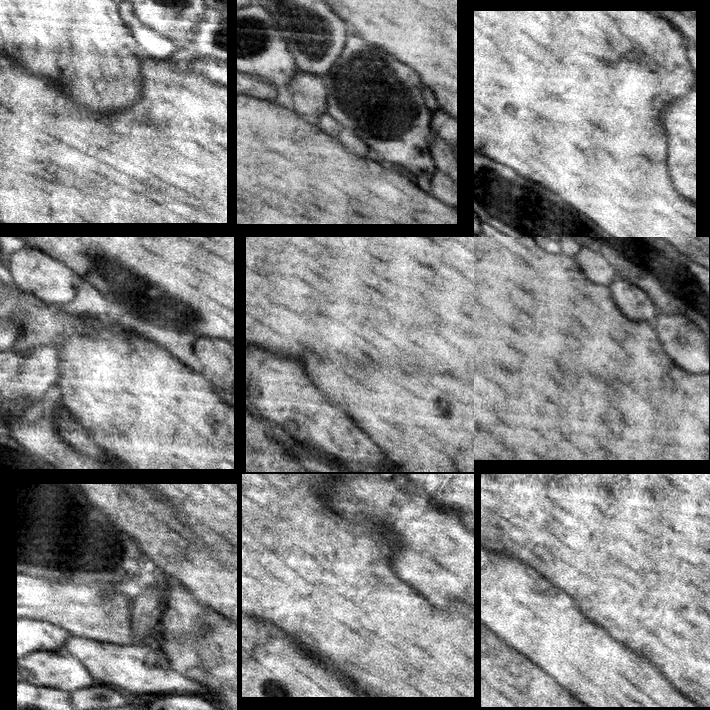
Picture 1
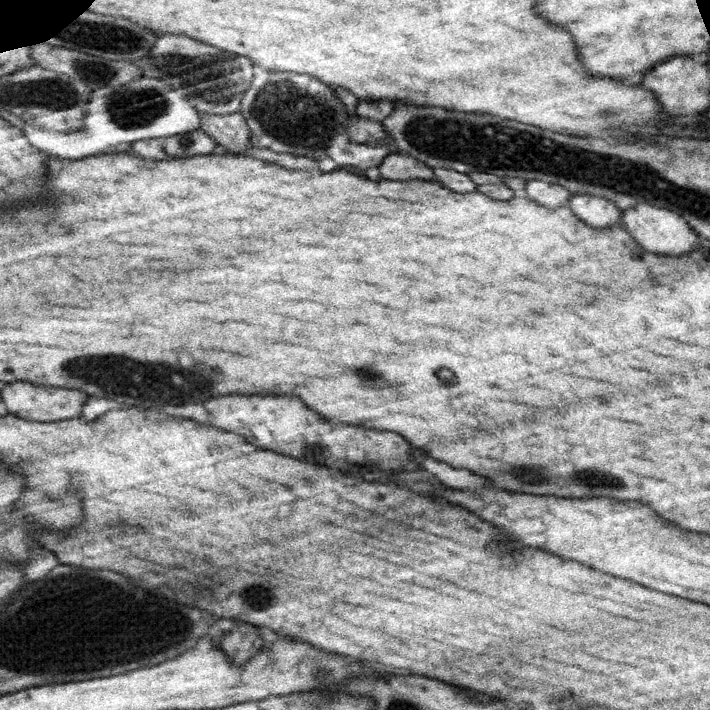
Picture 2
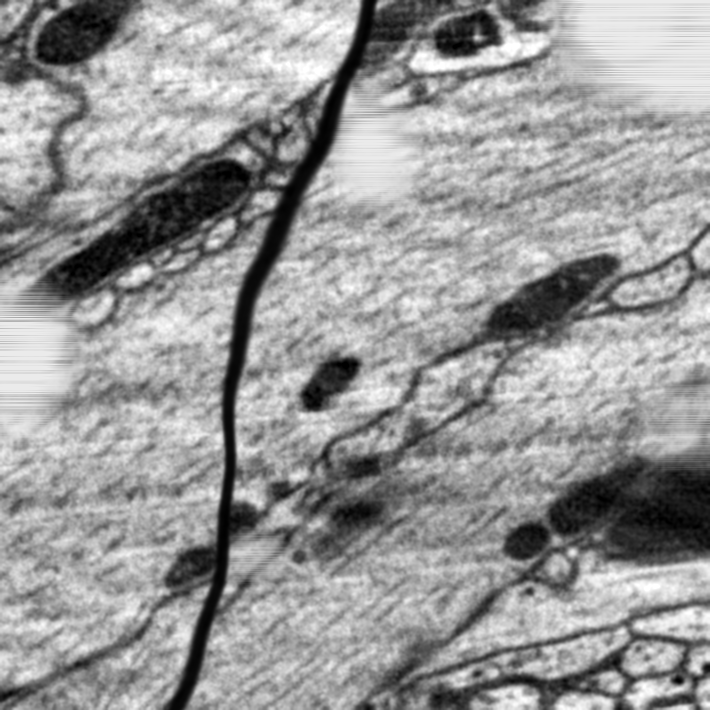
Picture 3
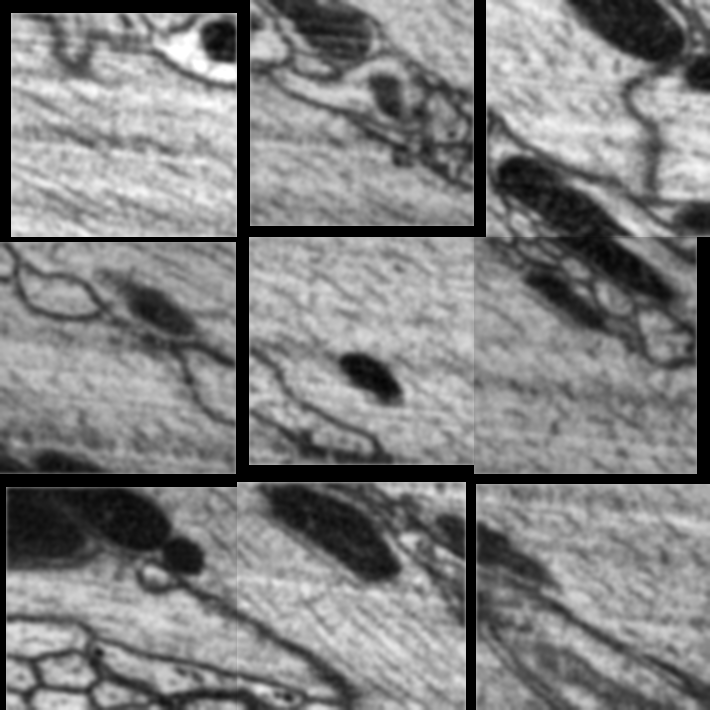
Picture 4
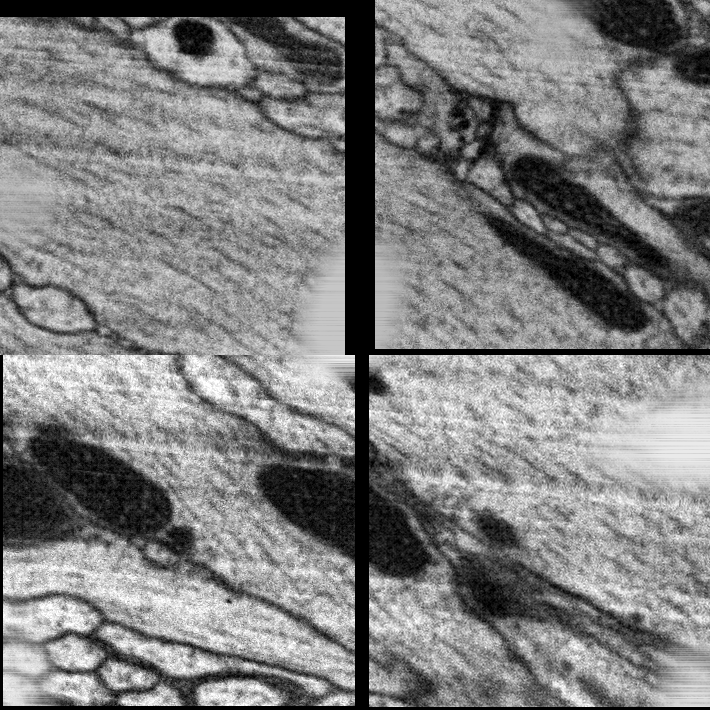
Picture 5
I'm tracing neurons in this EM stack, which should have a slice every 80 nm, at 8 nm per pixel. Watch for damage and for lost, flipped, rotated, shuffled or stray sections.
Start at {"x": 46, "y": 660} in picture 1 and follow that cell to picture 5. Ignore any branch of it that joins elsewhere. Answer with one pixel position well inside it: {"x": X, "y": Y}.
{"x": 70, "y": 653}

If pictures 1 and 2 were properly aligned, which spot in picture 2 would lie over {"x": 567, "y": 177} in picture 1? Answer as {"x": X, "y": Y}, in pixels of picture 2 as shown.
{"x": 496, "y": 96}

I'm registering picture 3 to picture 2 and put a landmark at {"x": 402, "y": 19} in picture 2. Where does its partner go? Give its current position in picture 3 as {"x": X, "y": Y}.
{"x": 196, "y": 64}

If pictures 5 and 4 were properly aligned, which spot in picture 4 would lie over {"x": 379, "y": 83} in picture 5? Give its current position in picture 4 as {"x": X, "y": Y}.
{"x": 371, "y": 78}

